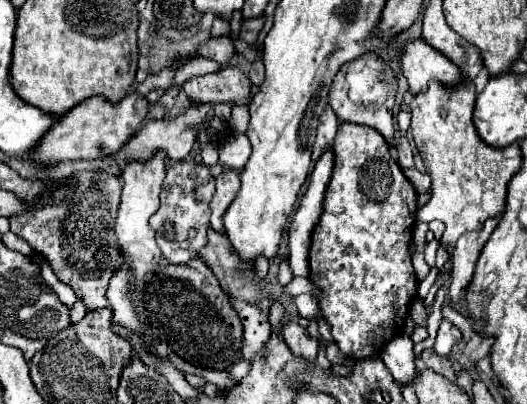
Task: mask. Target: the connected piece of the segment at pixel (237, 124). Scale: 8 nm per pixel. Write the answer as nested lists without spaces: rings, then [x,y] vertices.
[[[234,106],[232,108],[229,126],[237,132],[245,132],[248,128],[250,113],[247,106]]]

